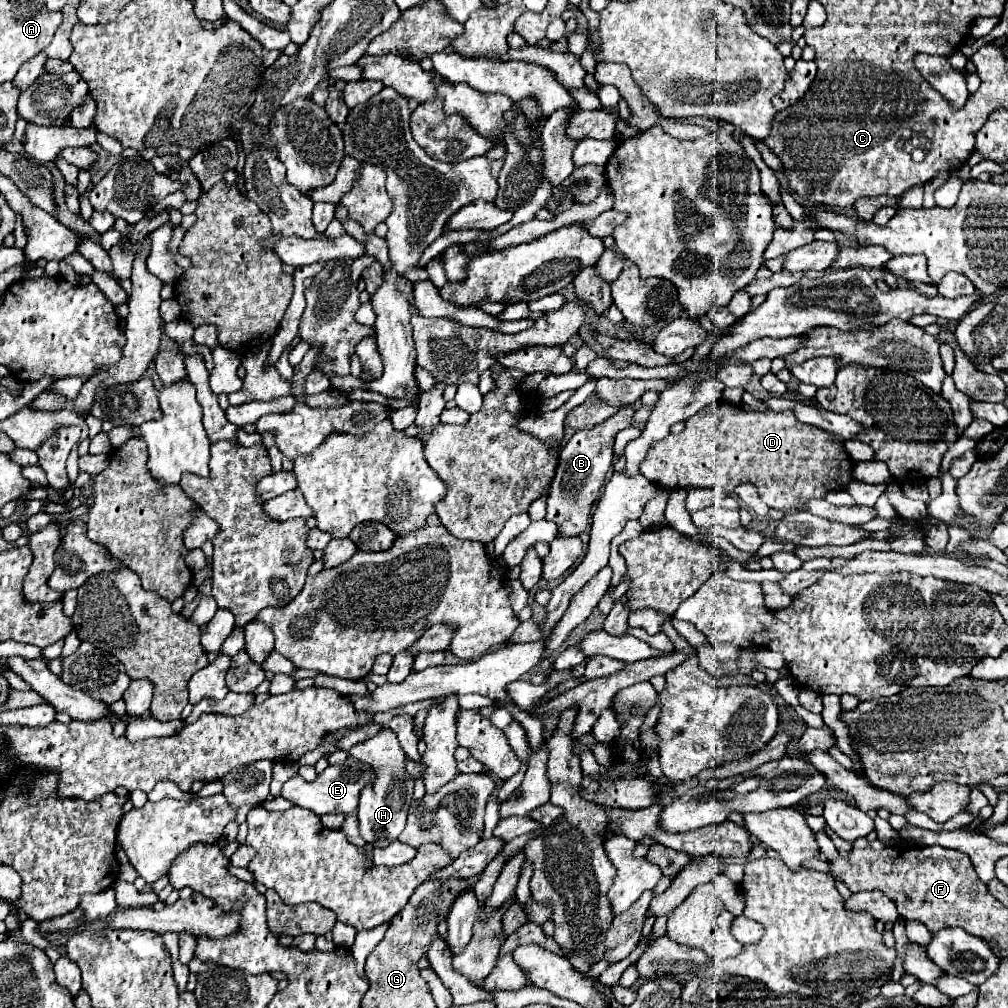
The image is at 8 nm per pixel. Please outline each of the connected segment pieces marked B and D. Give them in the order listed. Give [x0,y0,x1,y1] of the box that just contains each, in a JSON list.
[[546,406,636,536],[640,400,854,512]]

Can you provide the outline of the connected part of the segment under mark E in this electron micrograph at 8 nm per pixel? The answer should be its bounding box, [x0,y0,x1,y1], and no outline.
[280,758,374,816]

